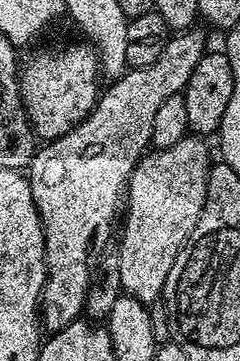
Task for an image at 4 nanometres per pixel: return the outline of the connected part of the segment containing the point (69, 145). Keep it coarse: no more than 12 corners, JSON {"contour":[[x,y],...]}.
{"contour":[[192,27],[128,68],[29,166],[48,334],[84,312],[161,103],[208,52]]}

